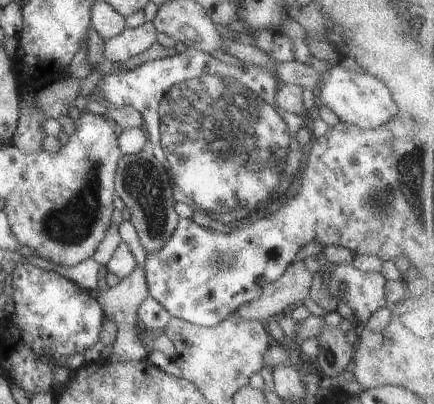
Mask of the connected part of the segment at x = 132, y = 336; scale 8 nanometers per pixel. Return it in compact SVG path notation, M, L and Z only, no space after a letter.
M136 265L136 268L115 287L110 287L105 291L95 291L94 298L102 305L106 318L113 320L117 324L118 334L113 344L110 360L115 363L127 363L141 361L147 358L145 345L138 334L140 320L137 317L137 310L143 300L150 297L144 268Z

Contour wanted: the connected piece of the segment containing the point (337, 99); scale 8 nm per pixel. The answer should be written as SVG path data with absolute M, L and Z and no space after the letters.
M339 62L332 65L321 75L318 88L318 99L338 116L340 121L349 125L359 126L361 129L371 129L384 124L387 120L398 115L396 101L392 98L390 90L370 73L360 73L342 67Z

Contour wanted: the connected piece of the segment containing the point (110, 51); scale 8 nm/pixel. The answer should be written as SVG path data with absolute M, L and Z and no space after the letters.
M147 21L135 29L126 28L122 33L104 41L104 59L124 63L157 42L157 34L153 23Z

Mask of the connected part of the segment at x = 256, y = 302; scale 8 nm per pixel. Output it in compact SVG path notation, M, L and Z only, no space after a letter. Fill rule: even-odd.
M304 260L292 261L278 280L266 283L256 298L241 304L232 314L265 323L271 317L278 318L288 306L307 298L312 279Z

